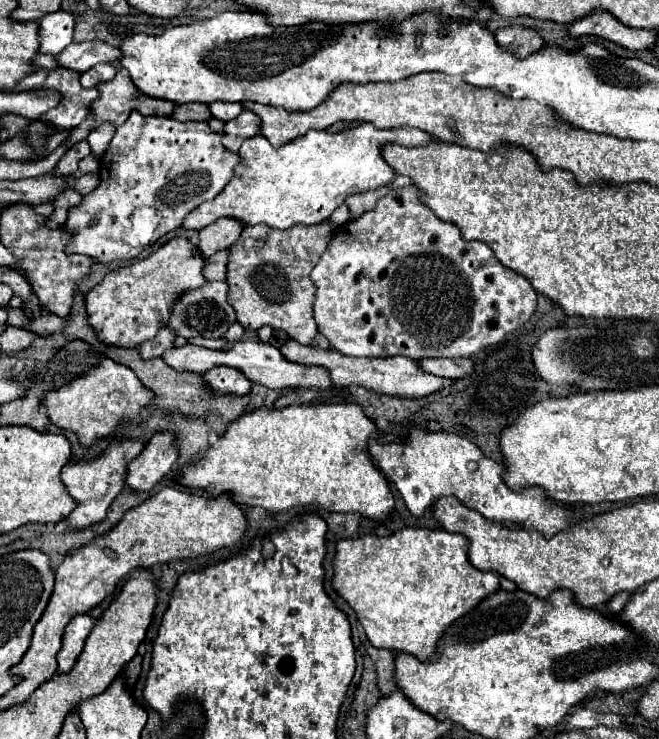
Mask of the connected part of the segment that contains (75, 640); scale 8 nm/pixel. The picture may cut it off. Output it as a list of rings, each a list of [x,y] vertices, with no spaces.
[[[79,614],[73,616],[71,622],[65,626],[65,634],[63,634],[63,646],[57,654],[57,662],[59,662],[59,672],[69,672],[77,660],[77,656],[83,650],[83,644],[89,636],[89,632],[93,630],[95,620],[89,614]]]

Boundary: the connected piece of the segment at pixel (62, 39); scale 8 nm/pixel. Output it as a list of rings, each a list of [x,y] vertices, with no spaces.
[[[65,10],[51,12],[39,22],[41,54],[59,54],[73,42],[73,14]]]

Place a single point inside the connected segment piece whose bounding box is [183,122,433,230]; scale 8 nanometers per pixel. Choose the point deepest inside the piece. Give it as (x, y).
(302, 182)

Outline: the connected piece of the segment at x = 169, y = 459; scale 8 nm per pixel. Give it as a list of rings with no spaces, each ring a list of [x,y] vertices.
[[[155,434],[143,448],[139,458],[129,464],[127,486],[133,490],[151,490],[163,476],[167,476],[177,460],[177,444],[173,434]]]

